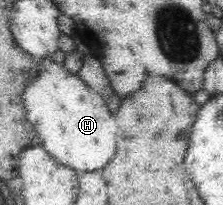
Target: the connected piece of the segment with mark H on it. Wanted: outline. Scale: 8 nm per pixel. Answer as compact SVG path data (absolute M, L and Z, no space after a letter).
M51 58L39 60L39 74L25 86L27 121L36 133L36 143L62 165L77 174L98 172L111 163L117 152L117 122L109 112L107 101L78 74L70 73Z

